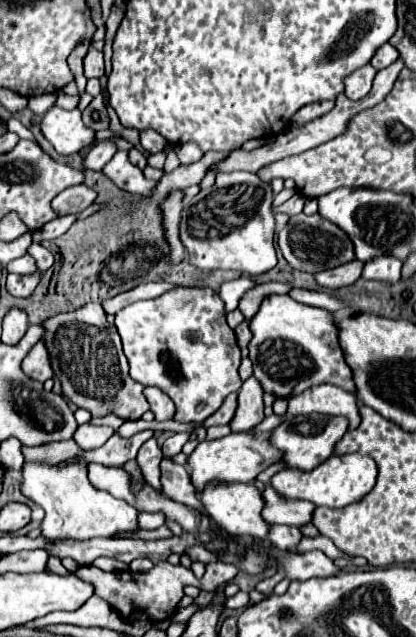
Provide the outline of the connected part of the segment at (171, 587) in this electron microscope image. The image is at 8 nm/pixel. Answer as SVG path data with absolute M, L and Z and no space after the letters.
M169 561L157 563L151 571L147 573L133 573L133 571L123 571L123 573L105 573L93 565L81 567L75 575L93 583L95 585L95 595L105 599L113 609L119 611L119 615L127 621L163 621L173 615L177 609L177 603L183 597L183 587L185 585L195 585L201 591L215 593L217 589L225 587L235 575L239 573L239 567L235 563L211 563L207 565L207 579L197 579L191 569L185 569L181 563L171 565Z

